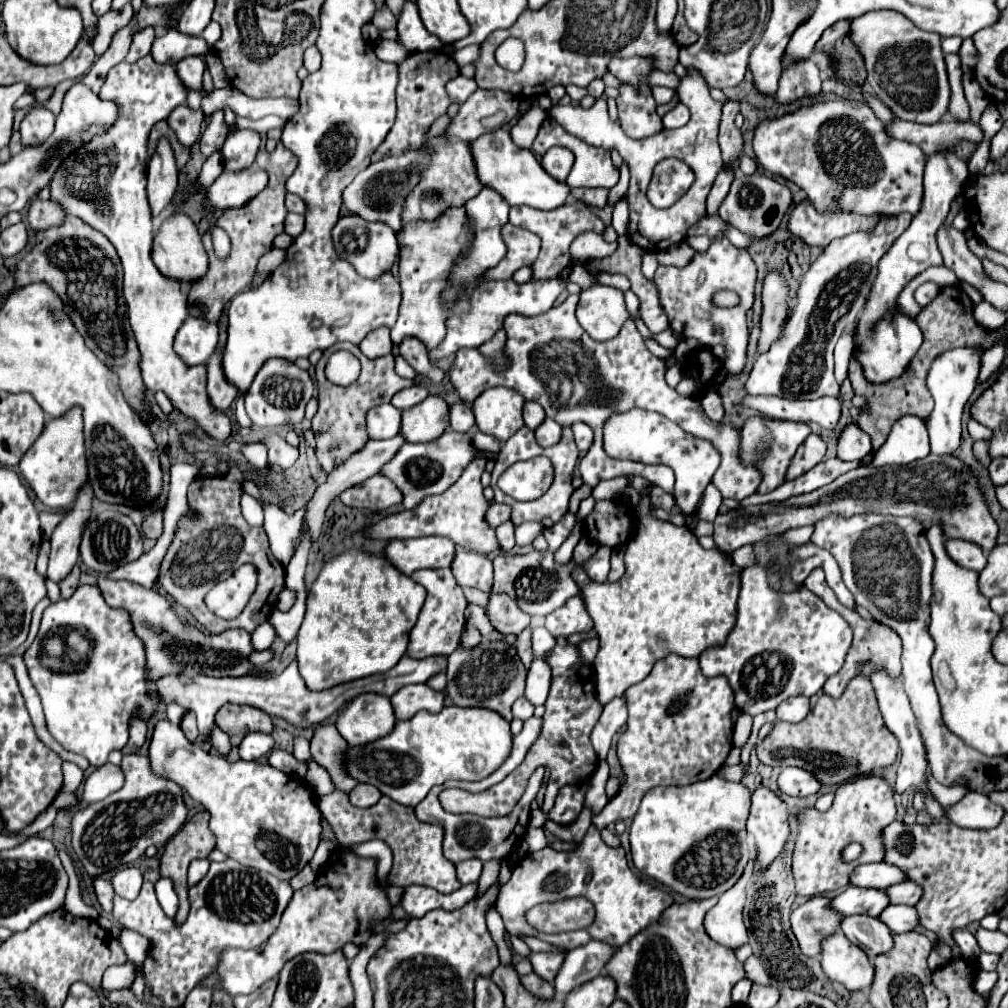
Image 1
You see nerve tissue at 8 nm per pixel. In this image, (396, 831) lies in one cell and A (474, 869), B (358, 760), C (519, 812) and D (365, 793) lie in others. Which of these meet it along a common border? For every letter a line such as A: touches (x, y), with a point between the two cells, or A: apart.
A: touches (457, 876)
B: touches (397, 802)
C: touches (442, 835)
D: touches (359, 806)

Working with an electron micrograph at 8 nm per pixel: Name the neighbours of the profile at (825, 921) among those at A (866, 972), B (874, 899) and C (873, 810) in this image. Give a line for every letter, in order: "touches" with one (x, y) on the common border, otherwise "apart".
A: touches (826, 938)
B: touches (834, 910)
C: touches (815, 896)

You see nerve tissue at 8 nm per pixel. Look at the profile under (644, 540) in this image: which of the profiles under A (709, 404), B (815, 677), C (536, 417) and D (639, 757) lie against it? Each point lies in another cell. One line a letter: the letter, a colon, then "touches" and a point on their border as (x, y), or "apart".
A: apart
B: touches (734, 617)
C: apart
D: touches (654, 665)

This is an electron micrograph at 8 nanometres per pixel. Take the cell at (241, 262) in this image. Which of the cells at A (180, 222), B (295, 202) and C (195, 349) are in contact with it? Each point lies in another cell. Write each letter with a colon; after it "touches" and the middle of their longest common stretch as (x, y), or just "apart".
A: touches (208, 261)
B: touches (284, 203)
C: touches (202, 318)

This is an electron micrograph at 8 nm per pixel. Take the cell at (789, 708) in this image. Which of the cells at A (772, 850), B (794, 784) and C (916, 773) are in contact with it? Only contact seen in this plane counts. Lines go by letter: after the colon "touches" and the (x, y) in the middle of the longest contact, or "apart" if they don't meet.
A: apart
B: apart
C: apart

